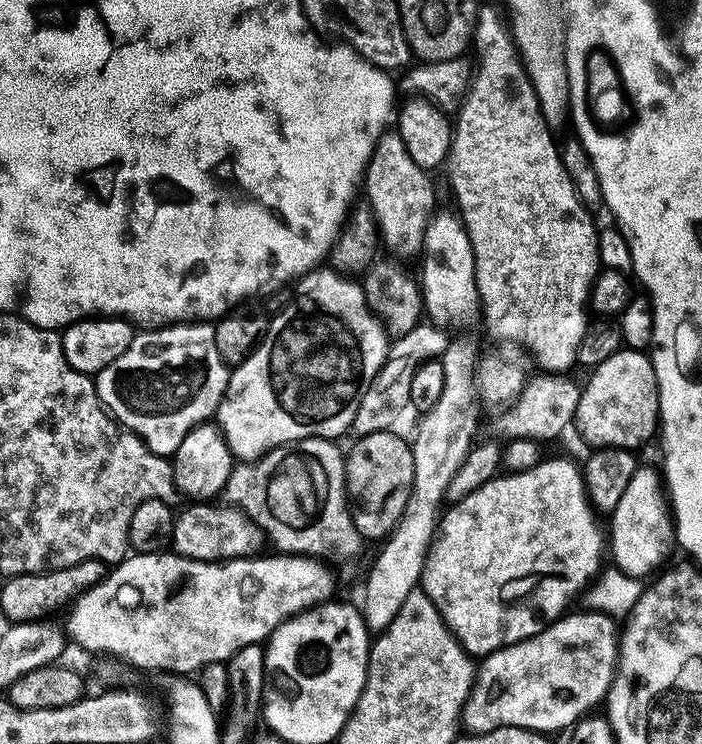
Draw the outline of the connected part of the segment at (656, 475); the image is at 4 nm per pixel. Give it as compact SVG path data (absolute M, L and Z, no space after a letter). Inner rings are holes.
M637 467L622 502L618 502L612 520L612 556L615 567L621 568L627 576L644 578L647 572L655 573L660 563L671 554L676 538L674 513L666 495L665 485L659 471Z

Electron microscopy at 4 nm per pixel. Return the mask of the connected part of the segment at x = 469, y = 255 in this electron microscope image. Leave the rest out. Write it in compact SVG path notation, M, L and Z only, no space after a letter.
M448 213L433 215L428 230L423 236L424 280L422 295L427 319L437 328L450 330L452 320L477 323L482 312L480 291L476 285L476 262L468 230L459 219L454 220Z

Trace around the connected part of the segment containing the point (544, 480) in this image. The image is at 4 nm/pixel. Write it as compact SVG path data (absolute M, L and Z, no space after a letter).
M541 459L535 468L525 472L500 474L487 480L474 494L466 494L466 498L455 501L448 513L441 515L438 520L438 531L432 538L432 545L424 556L424 572L420 575L422 591L434 602L439 610L440 617L448 625L448 631L460 642L465 652L476 658L483 658L489 652L496 652L499 648L505 648L507 644L517 644L519 640L529 640L531 636L537 636L540 629L548 627L554 620L561 619L564 607L568 599L589 583L590 578L595 577L601 571L600 564L600 528L596 525L597 517L588 502L584 491L584 478L579 467L576 468L568 460L544 460Z

